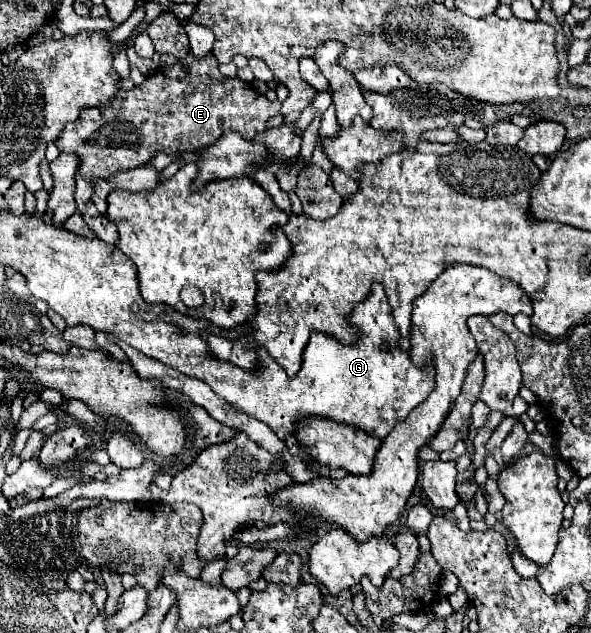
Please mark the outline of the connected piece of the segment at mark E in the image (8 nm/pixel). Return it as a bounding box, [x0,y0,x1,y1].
[56,52,280,245]

